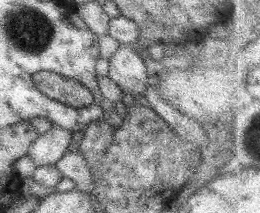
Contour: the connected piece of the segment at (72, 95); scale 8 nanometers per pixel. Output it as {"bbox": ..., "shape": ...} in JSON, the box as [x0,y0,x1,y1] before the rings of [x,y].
{"bbox":[32,71,93,109],"shape":[[[40,71],[33,75],[32,81],[42,94],[69,107],[79,109],[93,103],[91,90],[76,79],[55,72]]]}

